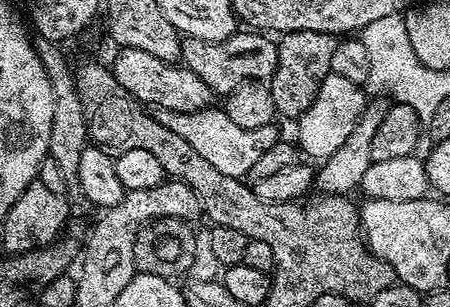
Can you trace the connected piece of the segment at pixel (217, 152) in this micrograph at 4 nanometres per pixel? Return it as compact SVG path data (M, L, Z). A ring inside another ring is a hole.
M210 106L198 112L172 112L166 108L158 108L155 115L159 122L163 122L163 126L167 126L167 130L175 130L175 134L185 139L206 162L211 162L215 170L228 176L248 177L255 161L266 150L271 150L271 146L279 143L273 124L259 126L255 130L243 130L243 126L235 126L235 122L227 118L224 107L221 106Z

